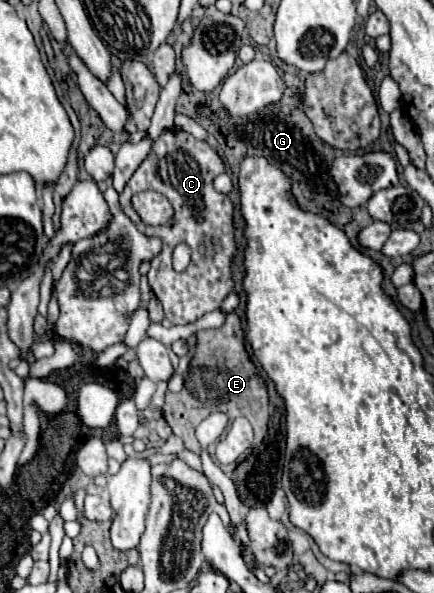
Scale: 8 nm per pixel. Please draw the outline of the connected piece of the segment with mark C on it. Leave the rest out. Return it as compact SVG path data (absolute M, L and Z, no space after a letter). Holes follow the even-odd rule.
M176 130L172 140L164 140L164 150L160 154L150 154L138 166L138 170L128 180L126 188L120 192L120 208L130 216L136 228L144 236L158 236L162 240L160 254L152 260L148 272L148 284L154 296L162 302L164 314L172 324L190 324L202 318L204 314L218 310L224 298L234 290L234 256L236 256L236 226L234 226L234 204L228 196L214 190L212 180L218 174L224 174L226 166L218 152L206 142L196 140L184 130ZM154 190L164 194L176 212L176 224L164 230L162 226L146 226L132 210L130 198L136 192ZM178 242L186 242L192 248L192 262L182 274L174 274L170 256Z

